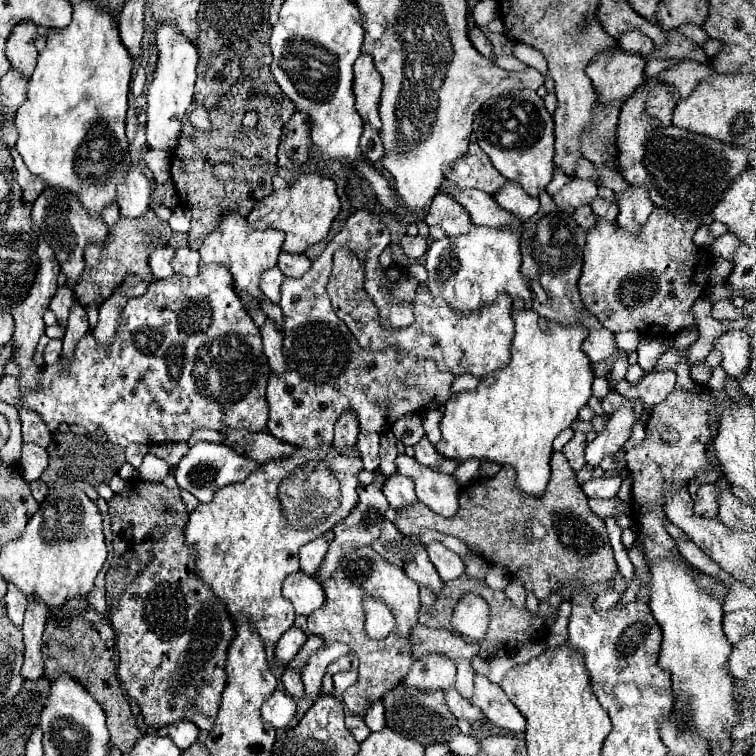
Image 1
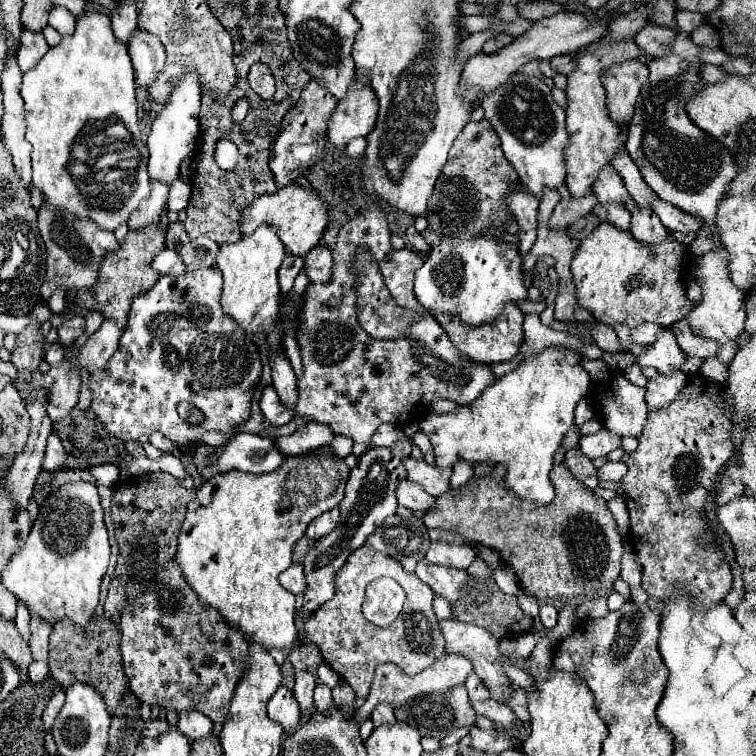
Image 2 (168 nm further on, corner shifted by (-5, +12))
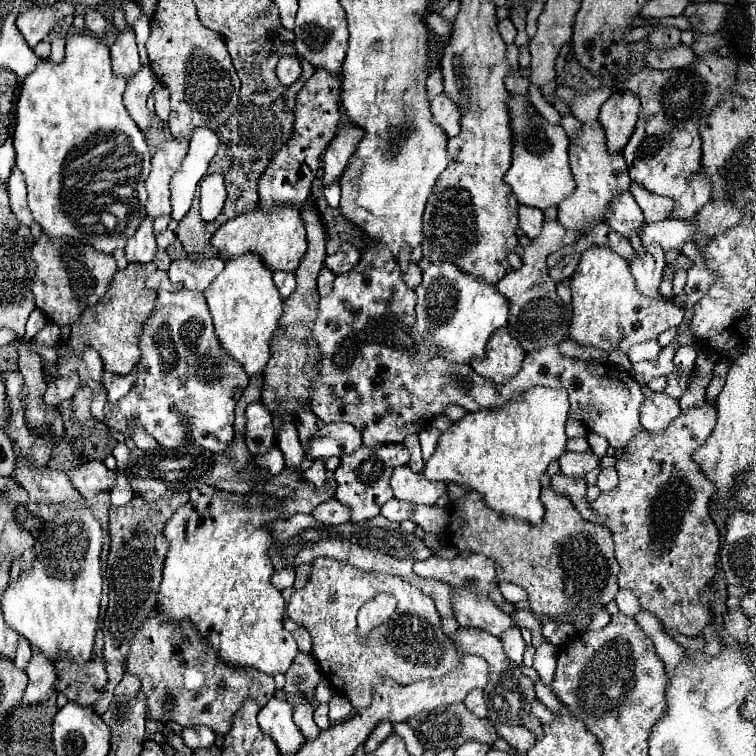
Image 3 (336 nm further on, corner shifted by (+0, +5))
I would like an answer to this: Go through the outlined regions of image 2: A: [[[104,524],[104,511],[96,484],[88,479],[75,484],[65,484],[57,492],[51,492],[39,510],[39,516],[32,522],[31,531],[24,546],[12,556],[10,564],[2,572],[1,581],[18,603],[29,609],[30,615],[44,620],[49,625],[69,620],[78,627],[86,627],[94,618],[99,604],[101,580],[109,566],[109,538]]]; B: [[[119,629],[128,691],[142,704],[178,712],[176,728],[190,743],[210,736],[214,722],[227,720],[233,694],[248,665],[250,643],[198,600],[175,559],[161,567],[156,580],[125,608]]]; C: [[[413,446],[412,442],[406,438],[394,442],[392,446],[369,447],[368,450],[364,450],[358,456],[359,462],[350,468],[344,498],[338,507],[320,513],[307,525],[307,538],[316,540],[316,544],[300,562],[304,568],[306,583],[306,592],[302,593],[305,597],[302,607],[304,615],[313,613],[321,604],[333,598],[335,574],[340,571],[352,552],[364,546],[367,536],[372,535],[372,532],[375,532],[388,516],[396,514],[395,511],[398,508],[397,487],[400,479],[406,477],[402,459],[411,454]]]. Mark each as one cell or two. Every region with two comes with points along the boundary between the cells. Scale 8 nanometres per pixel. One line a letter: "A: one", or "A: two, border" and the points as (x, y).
A: one
B: two, border (179, 713), (196, 709), (204, 713), (213, 722)
C: two, border (338, 506), (339, 518), (334, 527), (329, 533), (316, 541)

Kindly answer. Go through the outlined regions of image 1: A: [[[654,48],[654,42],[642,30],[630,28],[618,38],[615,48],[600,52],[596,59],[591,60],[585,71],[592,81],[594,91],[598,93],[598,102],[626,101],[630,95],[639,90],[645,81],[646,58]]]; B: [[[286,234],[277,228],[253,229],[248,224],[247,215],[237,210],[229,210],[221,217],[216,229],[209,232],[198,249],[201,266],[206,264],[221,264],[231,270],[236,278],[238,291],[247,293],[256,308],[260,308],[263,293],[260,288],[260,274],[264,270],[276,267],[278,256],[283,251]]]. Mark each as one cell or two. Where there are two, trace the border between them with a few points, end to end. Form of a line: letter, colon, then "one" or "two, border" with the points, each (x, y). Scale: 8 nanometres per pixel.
A: two, border (617, 45), (629, 51), (639, 53), (645, 58)
B: one

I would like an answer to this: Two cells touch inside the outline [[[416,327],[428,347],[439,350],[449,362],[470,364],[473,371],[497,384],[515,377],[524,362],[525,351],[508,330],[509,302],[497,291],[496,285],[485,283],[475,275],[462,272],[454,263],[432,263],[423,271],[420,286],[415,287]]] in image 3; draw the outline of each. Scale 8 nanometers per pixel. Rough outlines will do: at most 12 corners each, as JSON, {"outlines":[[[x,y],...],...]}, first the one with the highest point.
{"outlines":[[[430,262],[417,332],[449,362],[483,358],[507,326],[496,285]],[[508,327],[488,340],[470,366],[502,384],[519,373],[525,354]]]}

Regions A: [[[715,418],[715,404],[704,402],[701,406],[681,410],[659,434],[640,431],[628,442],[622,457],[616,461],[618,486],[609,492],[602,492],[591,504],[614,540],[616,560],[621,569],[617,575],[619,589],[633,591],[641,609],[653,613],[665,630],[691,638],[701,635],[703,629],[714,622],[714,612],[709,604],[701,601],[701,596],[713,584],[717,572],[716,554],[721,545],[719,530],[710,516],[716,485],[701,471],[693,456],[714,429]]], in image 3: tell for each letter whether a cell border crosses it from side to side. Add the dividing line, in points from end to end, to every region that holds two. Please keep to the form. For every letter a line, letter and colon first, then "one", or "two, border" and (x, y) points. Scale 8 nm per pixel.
A: one

